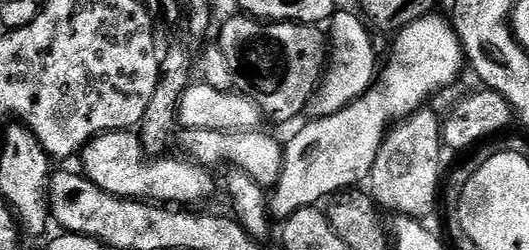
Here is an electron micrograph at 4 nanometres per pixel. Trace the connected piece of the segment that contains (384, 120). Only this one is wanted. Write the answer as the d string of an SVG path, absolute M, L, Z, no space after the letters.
M439 16L421 18L393 35L394 43L390 46L390 55L386 58L386 67L377 71L374 83L362 97L348 108L336 112L327 118L315 118L307 121L303 130L298 130L287 141L282 156L282 171L278 177L278 183L272 188L268 198L268 214L271 219L285 220L297 210L303 210L305 206L317 207L323 200L331 196L359 185L358 182L369 175L374 156L382 147L382 141L386 139L388 127L403 116L425 107L426 102L437 90L446 86L446 78L438 74L438 34L448 30L448 22Z

